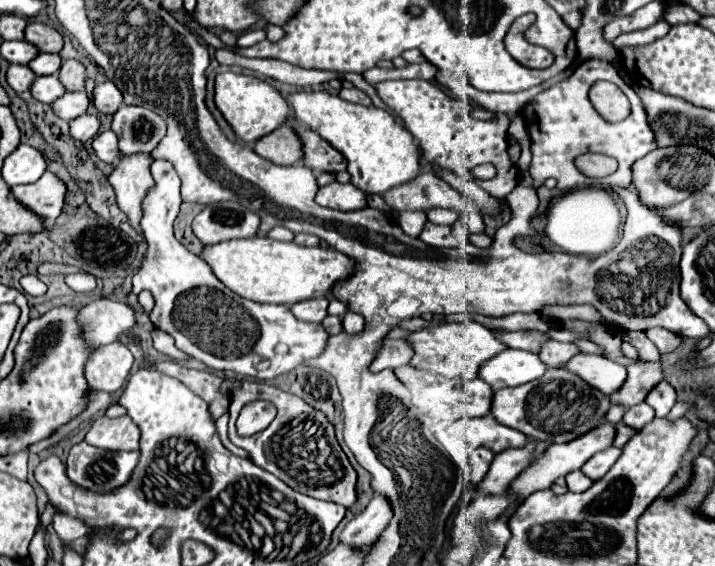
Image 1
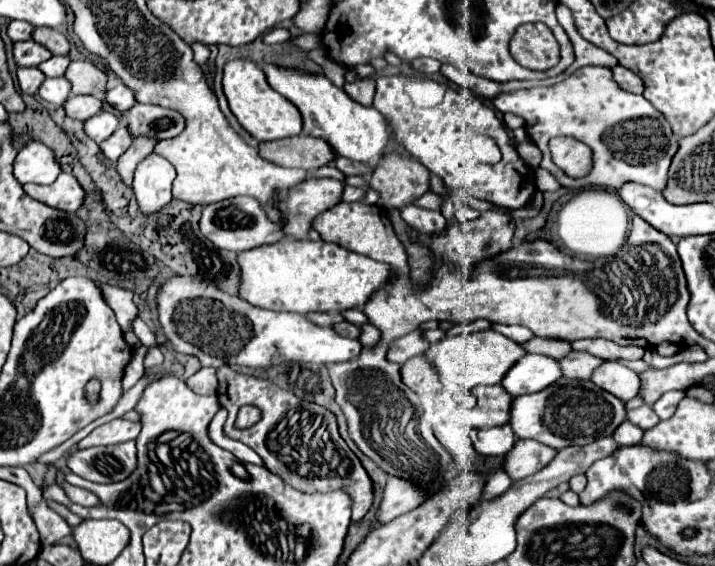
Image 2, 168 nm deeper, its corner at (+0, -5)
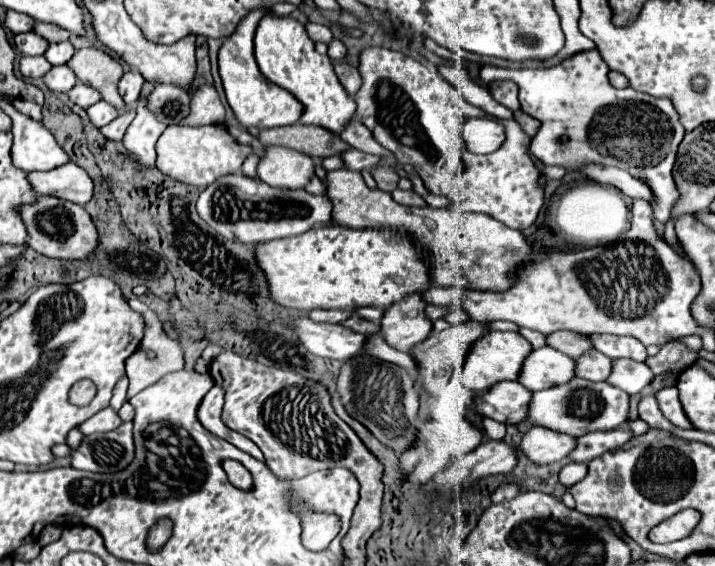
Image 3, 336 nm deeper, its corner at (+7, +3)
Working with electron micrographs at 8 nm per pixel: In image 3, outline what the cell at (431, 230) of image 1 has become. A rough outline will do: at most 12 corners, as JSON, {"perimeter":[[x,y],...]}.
{"perimeter":[[397,188],[391,196],[403,206],[427,206],[413,190],[405,192]]}

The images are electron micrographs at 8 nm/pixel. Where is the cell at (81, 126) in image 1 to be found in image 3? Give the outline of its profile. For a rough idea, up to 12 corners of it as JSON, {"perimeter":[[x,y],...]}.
{"perimeter":[[99,100],[87,110],[95,128],[115,120],[111,104]]}

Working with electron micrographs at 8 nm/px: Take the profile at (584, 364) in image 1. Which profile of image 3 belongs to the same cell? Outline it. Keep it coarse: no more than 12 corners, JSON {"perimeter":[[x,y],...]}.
{"perimeter":[[613,360],[607,384],[627,394],[641,392],[653,380],[647,364]]}

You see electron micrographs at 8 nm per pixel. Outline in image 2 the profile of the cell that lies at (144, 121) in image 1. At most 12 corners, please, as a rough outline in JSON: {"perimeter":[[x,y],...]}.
{"perimeter":[[136,104],[126,114],[132,136],[160,140],[184,130],[172,108]]}

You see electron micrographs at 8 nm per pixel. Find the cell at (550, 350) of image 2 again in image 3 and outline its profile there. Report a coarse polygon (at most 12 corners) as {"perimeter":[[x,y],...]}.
{"perimeter":[[553,332],[547,346],[579,358],[591,350],[589,338],[577,332]]}

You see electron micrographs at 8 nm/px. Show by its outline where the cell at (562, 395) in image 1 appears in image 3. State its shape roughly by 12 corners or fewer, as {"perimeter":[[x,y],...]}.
{"perimeter":[[589,380],[533,392],[527,420],[579,438],[629,418],[629,394]]}

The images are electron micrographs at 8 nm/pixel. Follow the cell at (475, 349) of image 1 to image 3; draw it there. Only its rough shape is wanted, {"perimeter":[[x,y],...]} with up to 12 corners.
{"perimeter":[[519,332],[475,340],[463,386],[517,380],[531,344]]}

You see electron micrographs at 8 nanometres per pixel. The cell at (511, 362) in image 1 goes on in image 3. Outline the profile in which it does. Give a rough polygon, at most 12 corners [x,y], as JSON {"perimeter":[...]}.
{"perimeter":[[549,346],[529,354],[517,382],[535,392],[569,382],[575,360]]}

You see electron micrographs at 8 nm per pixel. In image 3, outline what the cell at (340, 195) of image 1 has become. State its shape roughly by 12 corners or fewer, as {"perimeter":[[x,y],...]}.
{"perimeter":[[269,146],[259,178],[305,190],[315,178],[309,156]]}

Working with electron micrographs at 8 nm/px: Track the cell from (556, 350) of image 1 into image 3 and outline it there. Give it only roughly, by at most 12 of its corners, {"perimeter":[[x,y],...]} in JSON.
{"perimeter":[[597,350],[579,356],[577,376],[591,382],[605,380],[611,358]]}

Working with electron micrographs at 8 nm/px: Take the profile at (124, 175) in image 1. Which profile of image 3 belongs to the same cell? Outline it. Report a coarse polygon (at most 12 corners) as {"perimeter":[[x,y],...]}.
{"perimeter":[[81,48],[67,66],[119,112],[123,66],[103,50]]}

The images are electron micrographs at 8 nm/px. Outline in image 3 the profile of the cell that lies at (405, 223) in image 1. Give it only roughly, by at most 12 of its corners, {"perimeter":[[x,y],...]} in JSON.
{"perimeter":[[409,294],[381,318],[381,336],[399,352],[431,332],[425,302]]}

